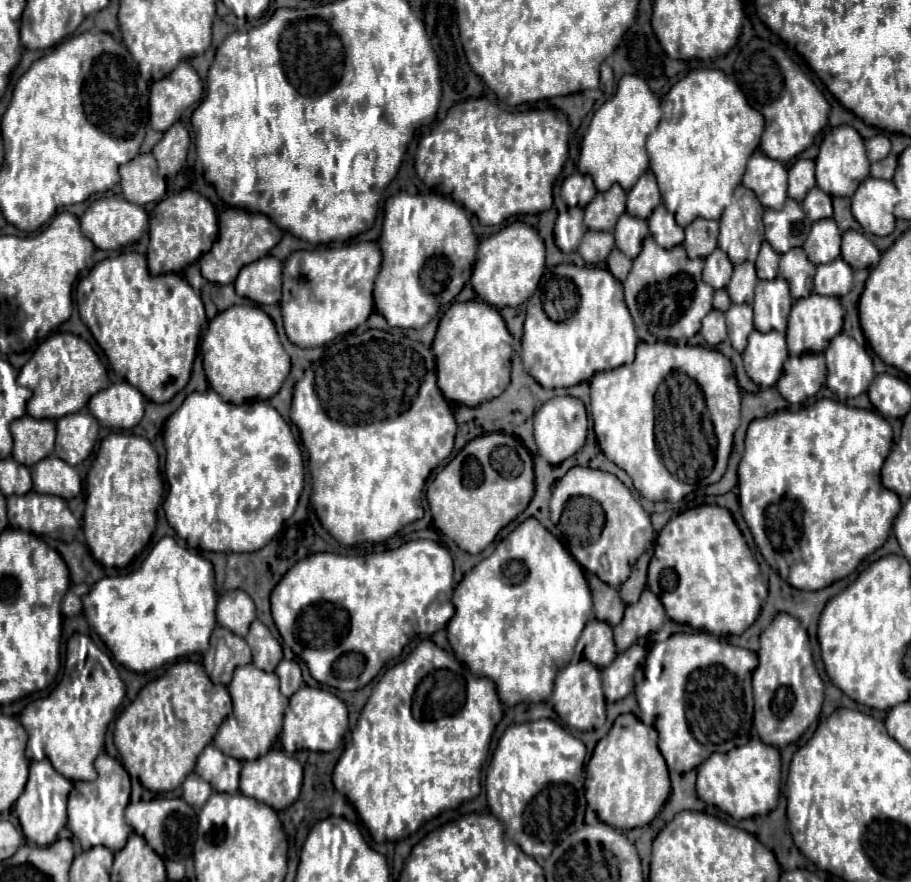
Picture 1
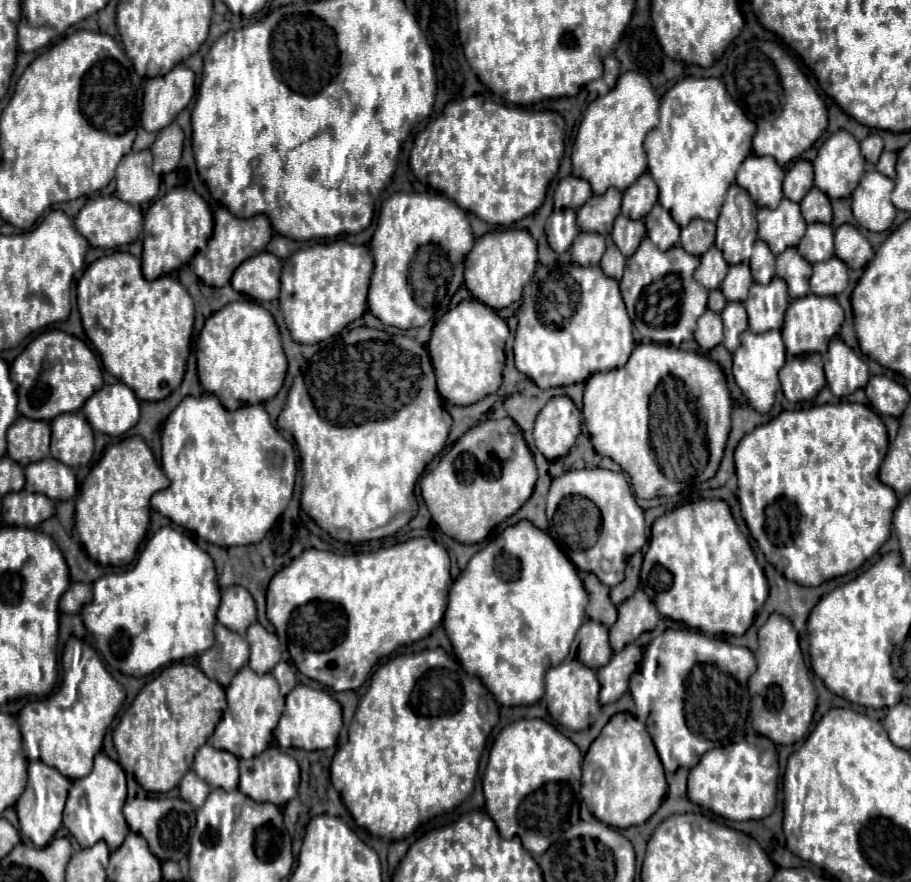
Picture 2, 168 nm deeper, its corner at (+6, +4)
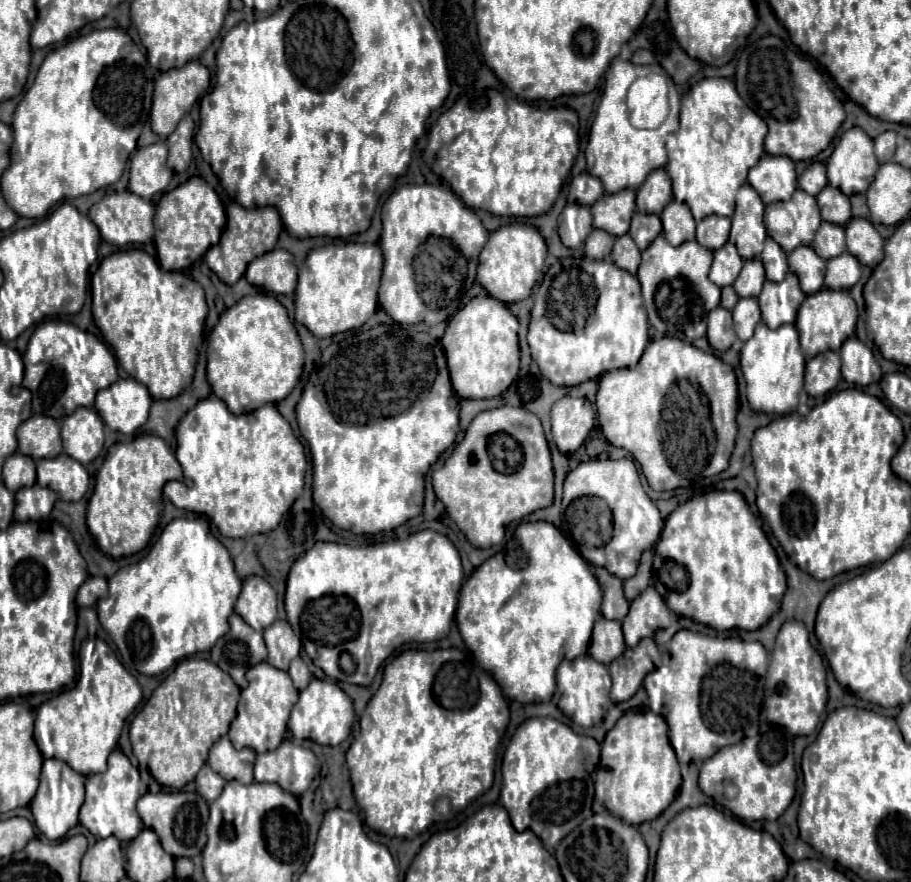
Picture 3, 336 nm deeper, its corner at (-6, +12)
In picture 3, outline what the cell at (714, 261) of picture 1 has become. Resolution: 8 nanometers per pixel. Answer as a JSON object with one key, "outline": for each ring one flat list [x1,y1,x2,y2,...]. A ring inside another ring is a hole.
{"outline":[[725,243,713,255,715,257,713,257,713,265,711,265,711,271,709,271,709,279,717,287,733,285,733,281,737,279,741,267,743,267,743,259,739,257,735,245,733,243]]}

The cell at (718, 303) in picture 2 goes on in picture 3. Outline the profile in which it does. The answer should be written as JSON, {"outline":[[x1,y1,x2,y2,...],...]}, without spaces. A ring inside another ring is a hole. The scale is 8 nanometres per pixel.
{"outline":[[723,287,723,289,721,289,721,307,733,309,737,301,739,301,739,297,735,295,735,289,733,289,733,287]]}

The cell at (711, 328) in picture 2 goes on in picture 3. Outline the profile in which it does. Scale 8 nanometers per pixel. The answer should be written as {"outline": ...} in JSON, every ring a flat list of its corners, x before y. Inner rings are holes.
{"outline":[[717,307,715,311,711,311,709,315,709,329,707,329,707,339,709,339,709,345,715,349,715,351,727,351,737,335,733,331,733,319,731,319,731,311,723,309,723,307]]}

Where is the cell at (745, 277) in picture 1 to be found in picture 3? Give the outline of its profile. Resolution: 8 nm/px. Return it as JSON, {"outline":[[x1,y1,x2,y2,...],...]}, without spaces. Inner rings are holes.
{"outline":[[747,259,743,263,743,271,733,283,739,297,757,297,765,281,765,269,759,259]]}

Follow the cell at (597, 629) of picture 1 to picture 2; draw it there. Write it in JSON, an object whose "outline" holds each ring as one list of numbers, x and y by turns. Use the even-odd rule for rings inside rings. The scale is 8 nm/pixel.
{"outline":[[587,619,579,633,579,645,577,645,577,657,581,663,587,663,591,669,603,667,603,663,609,663,611,659,611,645,607,639,607,627]]}

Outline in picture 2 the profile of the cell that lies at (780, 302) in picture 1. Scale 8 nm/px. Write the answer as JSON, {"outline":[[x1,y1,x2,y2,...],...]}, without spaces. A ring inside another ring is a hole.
{"outline":[[773,277,769,285,753,283,749,297,745,301,749,315,749,329,755,333,781,329,787,305,789,305,789,295,783,279]]}

